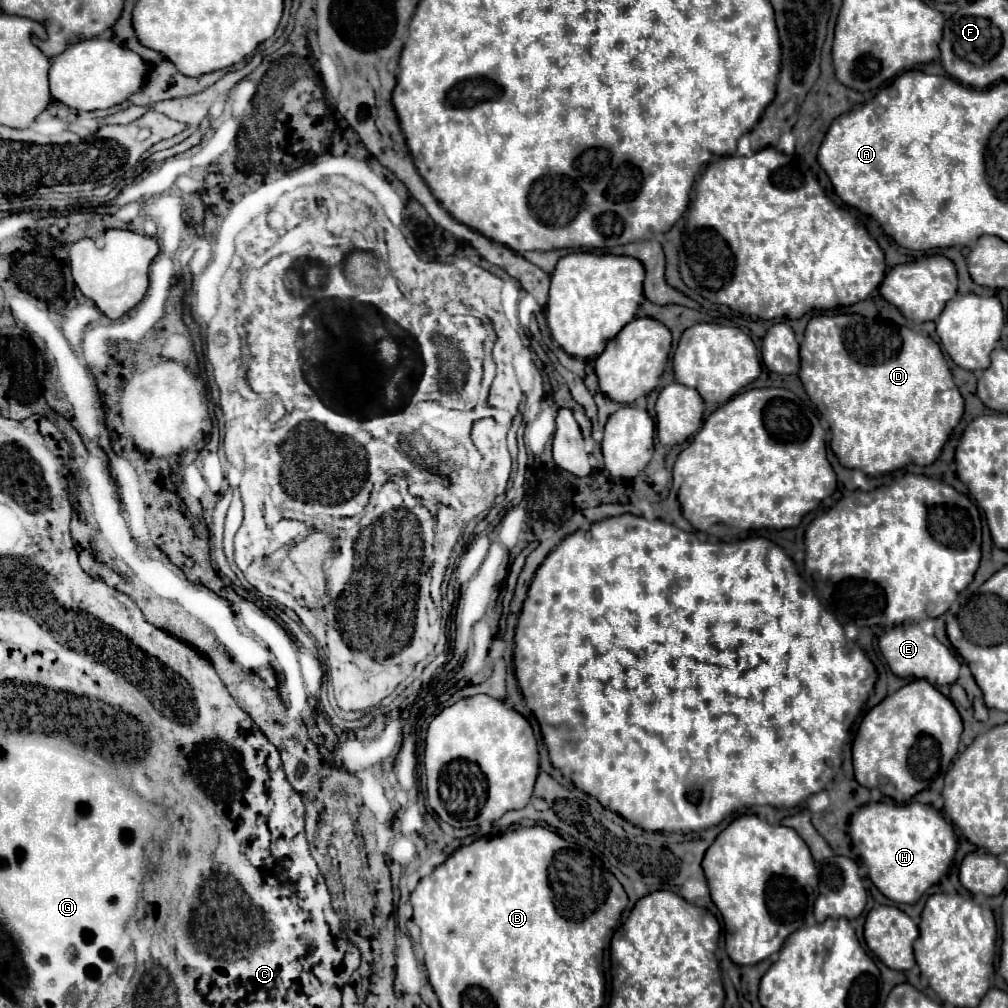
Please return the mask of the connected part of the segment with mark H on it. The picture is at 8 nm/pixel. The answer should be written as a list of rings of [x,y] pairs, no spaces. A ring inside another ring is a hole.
[[[870,802],[852,814],[850,838],[858,856],[868,866],[872,884],[892,902],[914,904],[948,872],[956,854],[952,824],[928,804],[910,802],[902,806]]]

